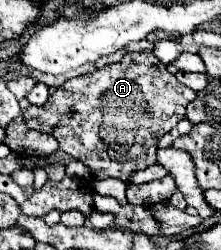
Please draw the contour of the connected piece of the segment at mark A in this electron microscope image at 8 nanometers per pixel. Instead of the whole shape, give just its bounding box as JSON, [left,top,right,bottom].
[24,53,196,181]

